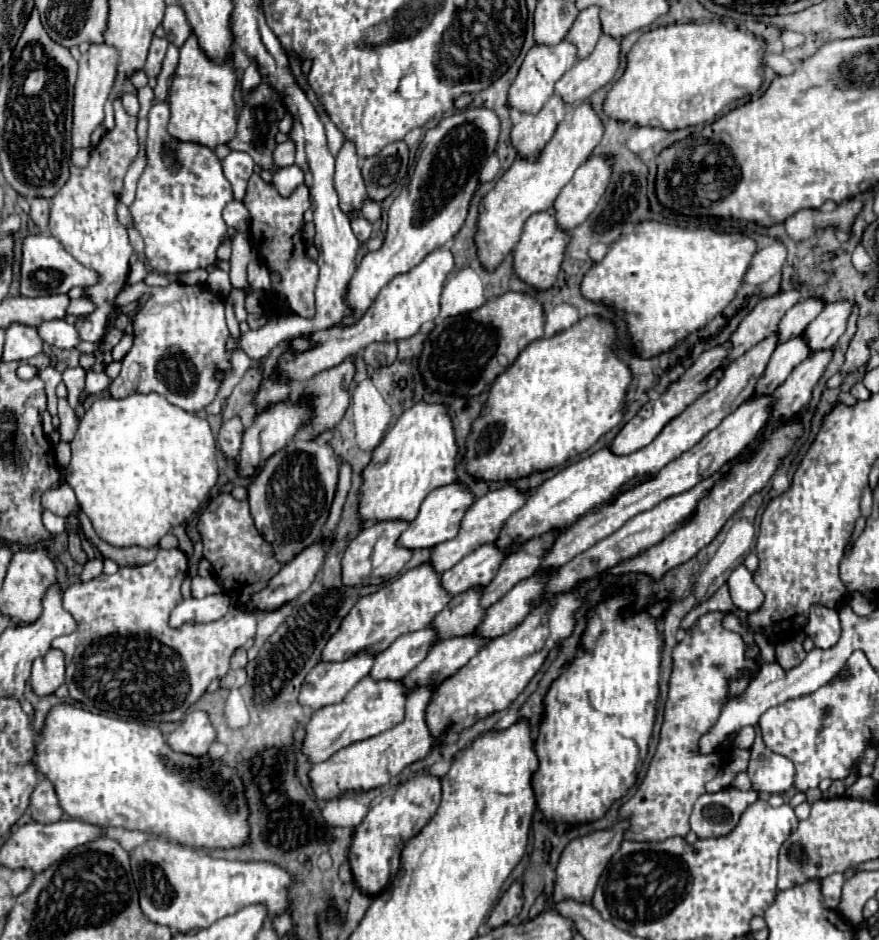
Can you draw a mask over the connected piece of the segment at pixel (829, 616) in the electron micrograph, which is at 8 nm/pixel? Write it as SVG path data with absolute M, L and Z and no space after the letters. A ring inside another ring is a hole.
M812 605L804 633L814 641L818 649L830 649L840 639L840 621L838 611L824 605Z

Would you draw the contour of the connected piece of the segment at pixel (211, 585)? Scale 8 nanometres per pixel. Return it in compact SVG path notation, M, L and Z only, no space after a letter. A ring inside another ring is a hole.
M194 577L192 579L192 597L200 599L200 597L206 597L206 595L212 595L212 593L220 593L222 591L222 585L218 583L218 579L214 577Z

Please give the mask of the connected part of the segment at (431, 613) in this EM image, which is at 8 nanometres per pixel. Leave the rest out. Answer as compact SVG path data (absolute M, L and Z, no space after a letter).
M428 561L418 565L416 569L406 571L396 581L386 583L376 593L362 597L352 607L350 615L346 615L336 635L330 637L330 643L326 643L322 651L322 661L342 661L364 649L372 649L372 653L378 655L380 651L390 647L400 635L428 627L432 619L452 601L452 595L442 589L440 577L442 575Z

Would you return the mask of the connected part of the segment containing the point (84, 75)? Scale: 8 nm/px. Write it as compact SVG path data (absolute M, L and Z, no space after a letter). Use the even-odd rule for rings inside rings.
M92 43L88 53L78 61L78 79L74 85L74 129L72 129L72 145L74 147L90 147L92 131L104 121L104 101L110 95L118 73L118 49L106 43Z

